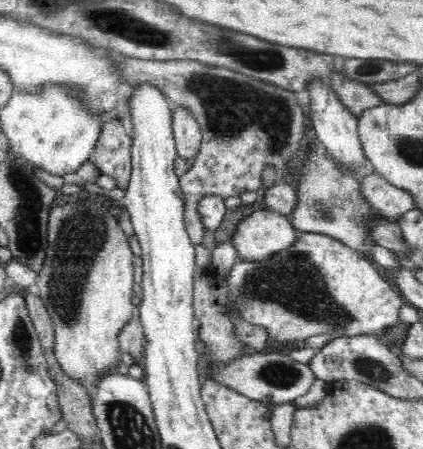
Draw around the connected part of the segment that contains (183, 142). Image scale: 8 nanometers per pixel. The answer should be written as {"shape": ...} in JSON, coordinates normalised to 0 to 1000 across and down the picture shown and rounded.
{"shape":[[[414,236],[407,254],[407,285],[421,347],[459,352],[475,325],[475,287],[456,252],[437,238]]]}

